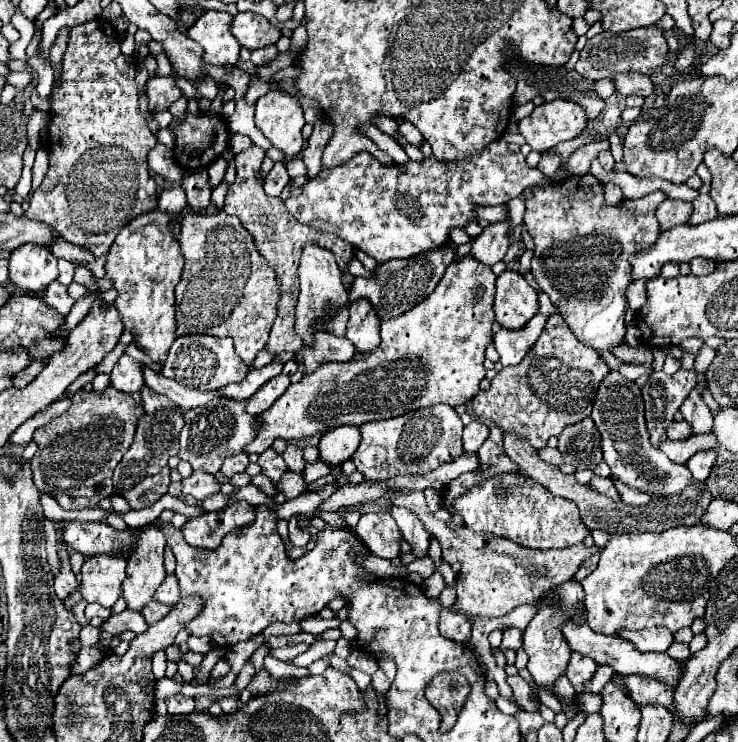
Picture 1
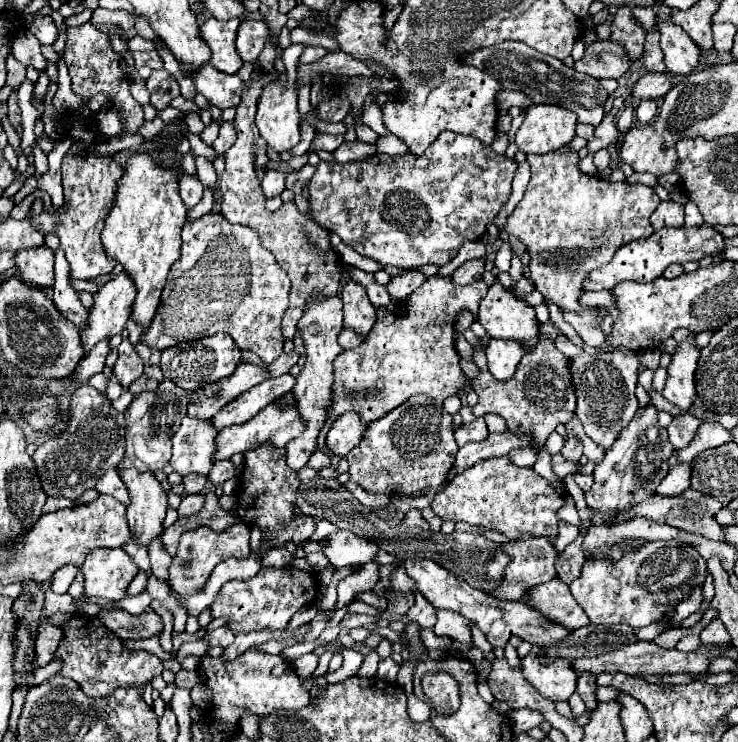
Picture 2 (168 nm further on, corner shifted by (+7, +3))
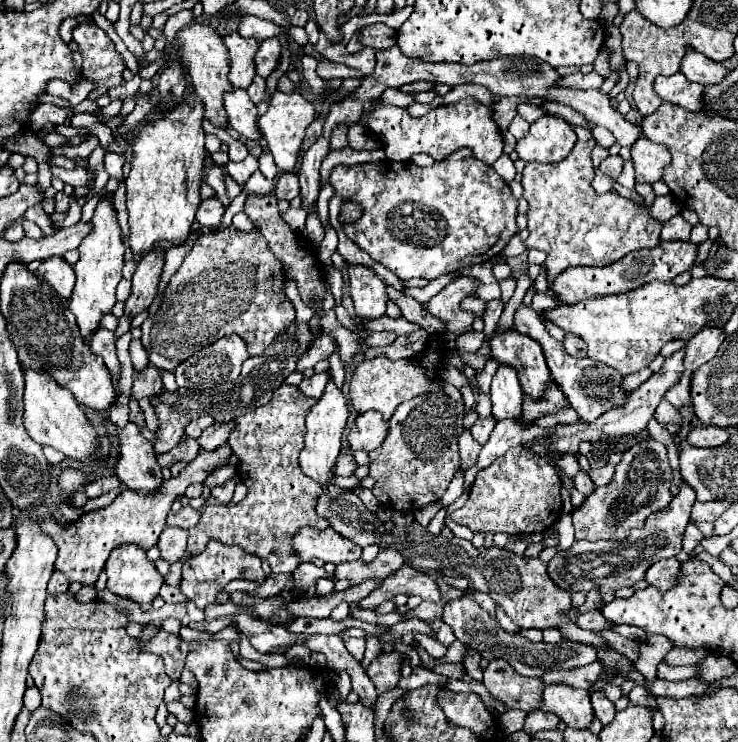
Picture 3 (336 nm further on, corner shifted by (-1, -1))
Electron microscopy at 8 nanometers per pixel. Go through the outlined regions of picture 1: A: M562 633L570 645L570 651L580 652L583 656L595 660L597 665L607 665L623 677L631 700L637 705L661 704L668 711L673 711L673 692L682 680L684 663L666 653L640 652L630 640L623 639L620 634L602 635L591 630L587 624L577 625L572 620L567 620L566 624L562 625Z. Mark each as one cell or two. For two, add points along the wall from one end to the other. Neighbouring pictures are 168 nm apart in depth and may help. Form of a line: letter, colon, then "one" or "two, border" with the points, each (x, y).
A: two, border (623, 677), (637, 674), (645, 678), (657, 679), (674, 689)

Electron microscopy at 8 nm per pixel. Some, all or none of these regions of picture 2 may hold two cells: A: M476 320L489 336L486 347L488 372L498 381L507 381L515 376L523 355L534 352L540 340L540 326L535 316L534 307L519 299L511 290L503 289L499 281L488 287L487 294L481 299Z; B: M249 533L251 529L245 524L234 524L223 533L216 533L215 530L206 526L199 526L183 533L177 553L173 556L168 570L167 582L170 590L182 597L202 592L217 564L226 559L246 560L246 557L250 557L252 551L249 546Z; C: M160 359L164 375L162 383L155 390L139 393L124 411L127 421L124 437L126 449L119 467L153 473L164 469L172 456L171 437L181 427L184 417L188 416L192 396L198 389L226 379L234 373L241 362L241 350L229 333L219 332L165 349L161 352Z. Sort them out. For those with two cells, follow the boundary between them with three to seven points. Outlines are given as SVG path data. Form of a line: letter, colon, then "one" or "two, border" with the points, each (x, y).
A: two, border (490, 339), (514, 340), (524, 353)
B: one
C: two, border (164, 379), (169, 378), (183, 388), (195, 388), (197, 390)

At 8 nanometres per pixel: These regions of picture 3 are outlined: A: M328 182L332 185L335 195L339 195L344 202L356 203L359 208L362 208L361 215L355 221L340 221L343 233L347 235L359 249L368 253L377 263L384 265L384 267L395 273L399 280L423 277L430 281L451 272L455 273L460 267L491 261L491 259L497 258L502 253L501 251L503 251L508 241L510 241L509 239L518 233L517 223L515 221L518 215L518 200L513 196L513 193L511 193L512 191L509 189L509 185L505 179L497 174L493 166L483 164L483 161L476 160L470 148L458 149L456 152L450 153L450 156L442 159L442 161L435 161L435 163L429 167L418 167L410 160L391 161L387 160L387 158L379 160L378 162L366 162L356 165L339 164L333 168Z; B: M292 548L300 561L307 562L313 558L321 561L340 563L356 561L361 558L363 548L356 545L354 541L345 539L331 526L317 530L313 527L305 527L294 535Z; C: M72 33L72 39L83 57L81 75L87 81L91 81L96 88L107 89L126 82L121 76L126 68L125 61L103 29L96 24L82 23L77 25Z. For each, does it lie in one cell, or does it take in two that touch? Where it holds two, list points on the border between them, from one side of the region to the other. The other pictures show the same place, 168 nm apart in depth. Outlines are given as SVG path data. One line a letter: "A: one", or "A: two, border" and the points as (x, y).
A: one
B: one
C: one

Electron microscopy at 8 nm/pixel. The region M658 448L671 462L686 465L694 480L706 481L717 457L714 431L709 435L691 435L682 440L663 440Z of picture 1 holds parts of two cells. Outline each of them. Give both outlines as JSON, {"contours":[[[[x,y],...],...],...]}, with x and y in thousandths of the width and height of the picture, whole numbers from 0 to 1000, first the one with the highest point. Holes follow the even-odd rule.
{"contours":[[[[966,581],[961,586],[936,586],[924,593],[898,593],[892,604],[909,623],[930,627],[943,609],[972,604],[972,593]]],[[[972,604],[946,608],[930,623],[940,647],[957,648],[972,616]]]]}

